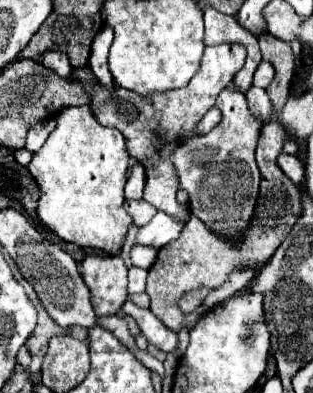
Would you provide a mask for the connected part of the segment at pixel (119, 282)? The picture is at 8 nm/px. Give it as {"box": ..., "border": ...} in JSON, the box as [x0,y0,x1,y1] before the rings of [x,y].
{"box":[79,256,129,316],"border":[[[87,256],[79,264],[97,316],[117,314],[125,304],[129,296],[127,270],[121,256]]]}

